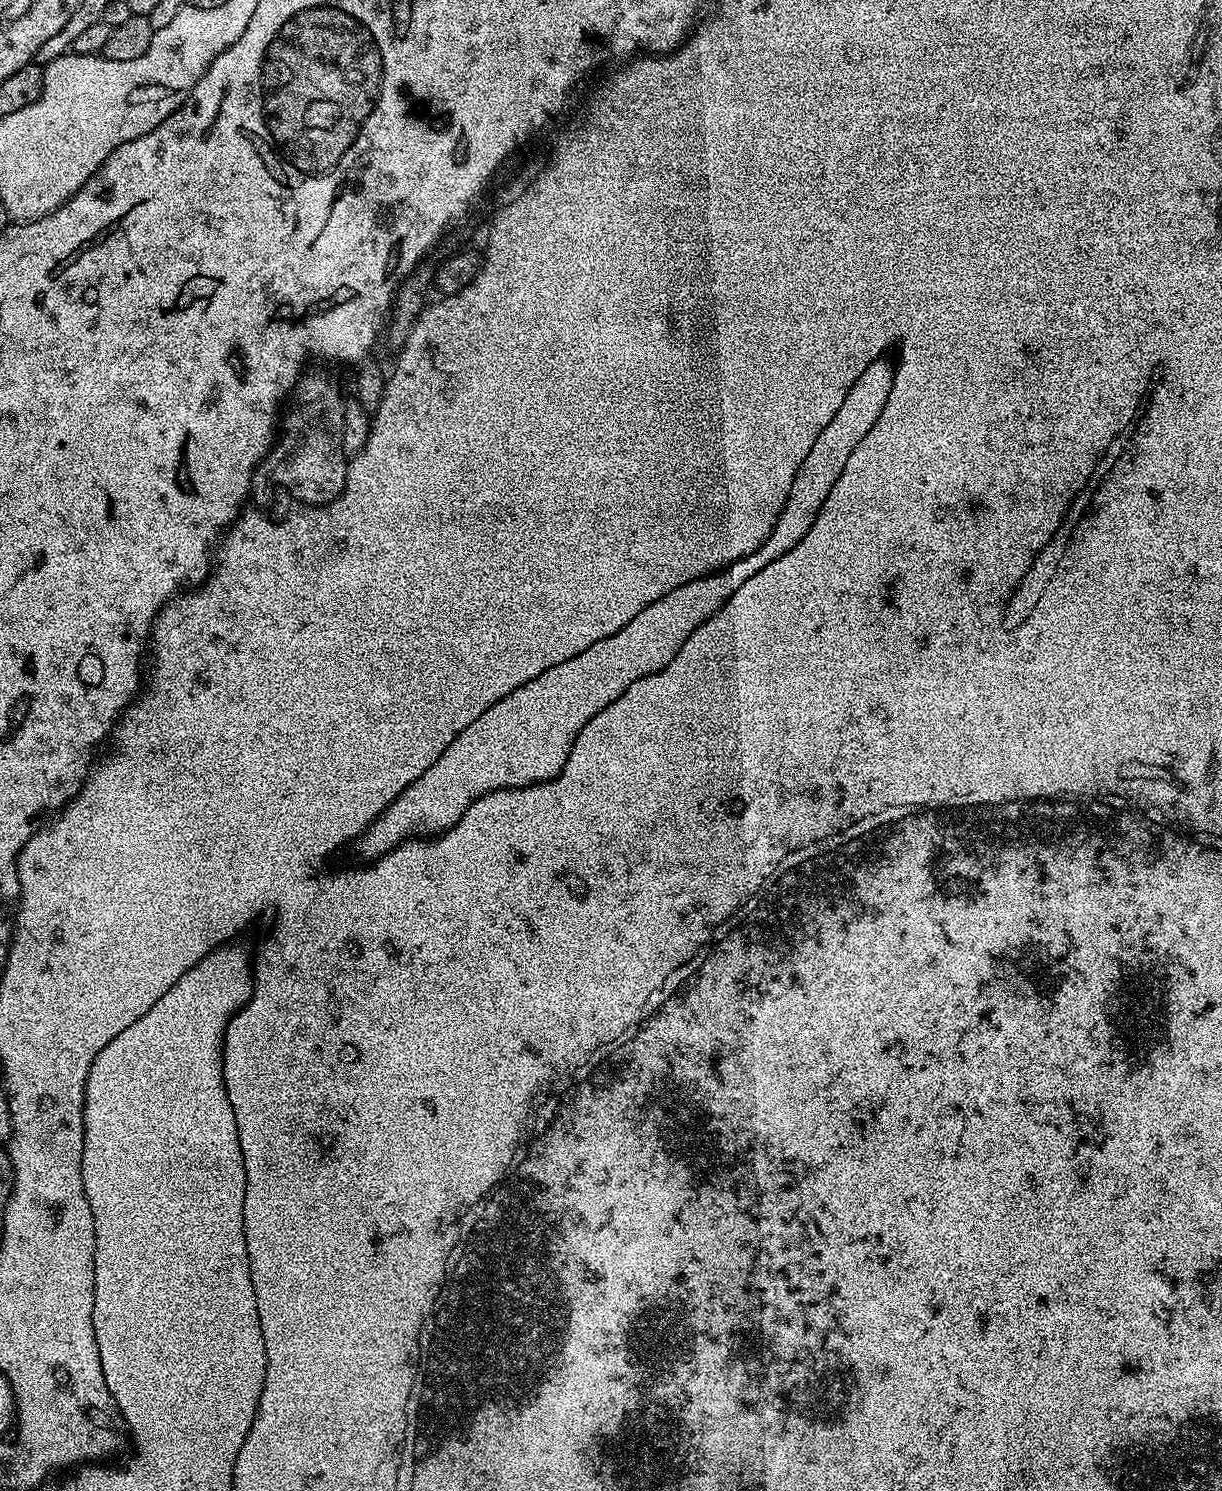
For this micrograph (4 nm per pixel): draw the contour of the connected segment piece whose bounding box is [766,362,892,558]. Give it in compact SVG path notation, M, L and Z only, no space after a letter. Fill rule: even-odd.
M873 362L864 365L864 371L858 374L854 387L848 396L842 398L840 412L826 425L828 432L822 432L817 448L812 448L810 463L796 476L794 495L788 500L786 510L782 510L782 518L778 518L778 526L772 536L766 538L766 557L775 558L786 554L808 532L808 526L814 522L816 510L822 506L824 497L838 478L840 468L846 466L848 454L854 450L858 442L870 430L873 420L886 406L888 395L884 393L884 384L892 384L892 372L884 364Z

